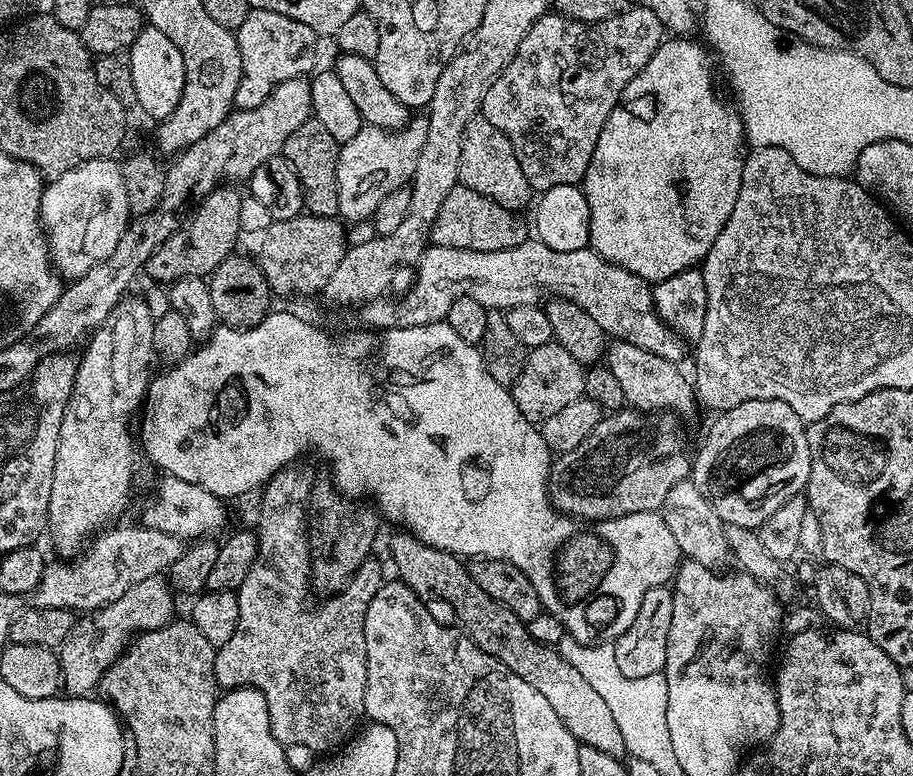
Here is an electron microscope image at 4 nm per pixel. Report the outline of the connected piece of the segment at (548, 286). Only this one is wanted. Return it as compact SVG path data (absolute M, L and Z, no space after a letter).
M529 238L518 246L510 246L510 250L458 250L450 246L432 244L426 247L421 258L415 264L415 275L408 291L402 298L381 298L371 305L372 324L376 330L390 328L409 328L410 326L426 326L439 324L447 317L450 306L458 302L458 298L469 296L474 302L482 302L489 310L507 310L516 308L520 304L529 303L535 292L545 292L545 297L558 300L569 300L574 306L582 306L598 326L609 337L616 340L625 340L634 346L642 346L642 350L650 350L650 354L658 354L658 358L666 358L677 362L683 361L685 341L673 328L666 326L656 312L652 301L652 289L649 281L638 278L617 264L612 264L606 258L592 251L591 247L582 250L550 250L541 240Z

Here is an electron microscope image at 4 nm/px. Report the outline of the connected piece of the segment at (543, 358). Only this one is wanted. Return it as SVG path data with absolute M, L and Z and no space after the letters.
M555 342L543 344L531 349L524 357L524 369L518 374L516 383L510 391L514 402L518 402L518 410L534 425L541 425L550 414L558 414L570 402L584 396L585 365L579 364L562 346Z

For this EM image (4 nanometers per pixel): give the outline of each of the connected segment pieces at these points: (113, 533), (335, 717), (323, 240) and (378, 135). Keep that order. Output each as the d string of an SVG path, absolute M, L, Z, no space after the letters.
M135 526L136 528L116 527L109 527L99 533L83 549L82 555L79 557L81 560L77 564L68 565L68 562L60 562L64 564L49 563L44 569L38 586L30 593L31 603L37 608L66 608L76 614L91 614L122 597L126 590L130 590L132 586L145 581L146 578L165 573L183 552L183 541L175 536L166 535L164 531L143 526Z
M304 462L289 464L288 467L270 477L266 487L259 493L259 496L261 495L260 509L256 512L256 526L254 526L254 533L257 540L257 556L254 558L253 566L250 567L250 572L246 576L245 581L235 591L238 598L238 626L234 626L234 638L230 638L230 642L226 642L222 647L216 649L214 674L216 675L217 685L221 689L256 688L264 695L268 713L270 714L272 733L274 734L274 738L278 738L280 744L287 746L289 744L302 743L306 747L309 747L315 754L328 754L333 750L339 749L353 735L354 729L361 723L364 716L364 695L366 694L366 610L370 606L374 594L378 594L382 577L380 577L379 562L376 561L376 558L369 558L357 569L354 577L348 582L347 587L341 588L339 592L322 599L324 601L317 608L308 608L312 558L310 555L310 536L308 533L310 528L310 513L306 505L308 503L308 495L311 492L313 477L313 469L308 469L304 465Z
M311 214L272 221L272 225L259 237L258 263L266 282L277 297L323 293L331 275L350 247L350 239L344 233L343 226L345 227L339 219Z
M409 119L408 123L399 130L389 130L365 124L350 138L350 142L340 145L338 154L338 213L345 221L371 221L372 215L382 206L382 198L394 190L405 187L411 181L414 170L418 166L418 154L422 154L422 145L426 142L427 119Z

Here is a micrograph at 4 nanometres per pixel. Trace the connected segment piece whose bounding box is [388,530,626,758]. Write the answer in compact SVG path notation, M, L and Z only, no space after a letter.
M407 530L396 531L400 532L394 533L388 540L388 552L392 555L393 566L396 567L395 575L407 588L414 590L414 594L425 602L441 600L442 603L449 604L453 614L460 619L458 624L464 635L470 637L483 652L490 654L490 658L502 662L502 666L506 666L514 674L518 674L518 678L522 678L522 682L534 686L534 690L538 690L538 694L542 694L542 698L546 698L546 702L550 702L554 714L558 714L558 718L562 718L562 726L566 726L566 730L570 730L570 734L577 742L583 746L594 746L594 750L602 750L617 758L625 755L622 733L618 730L618 725L614 722L609 707L601 699L601 695L582 678L581 674L578 674L574 666L570 666L570 662L566 662L566 659L560 656L555 647L537 641L531 636L529 625L525 621L510 614L510 610L506 610L506 606L494 602L494 598L490 598L490 594L486 594L486 590L482 590L482 586L478 586L478 582L474 582L474 578L468 573L468 564L461 557L455 556L453 552L438 550L434 546L426 546L426 542L422 542Z

